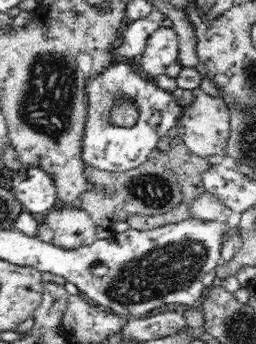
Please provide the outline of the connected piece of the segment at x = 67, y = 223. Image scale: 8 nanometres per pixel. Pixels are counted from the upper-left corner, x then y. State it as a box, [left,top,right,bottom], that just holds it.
[37,204,97,249]

